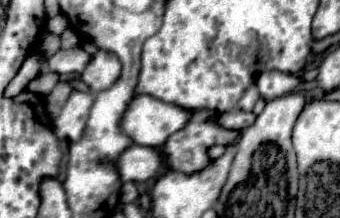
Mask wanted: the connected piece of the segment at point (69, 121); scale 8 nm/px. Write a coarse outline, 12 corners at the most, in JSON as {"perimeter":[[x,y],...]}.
{"perimeter":[[72,90],[52,122],[60,140],[76,142],[94,102],[90,92]]}

